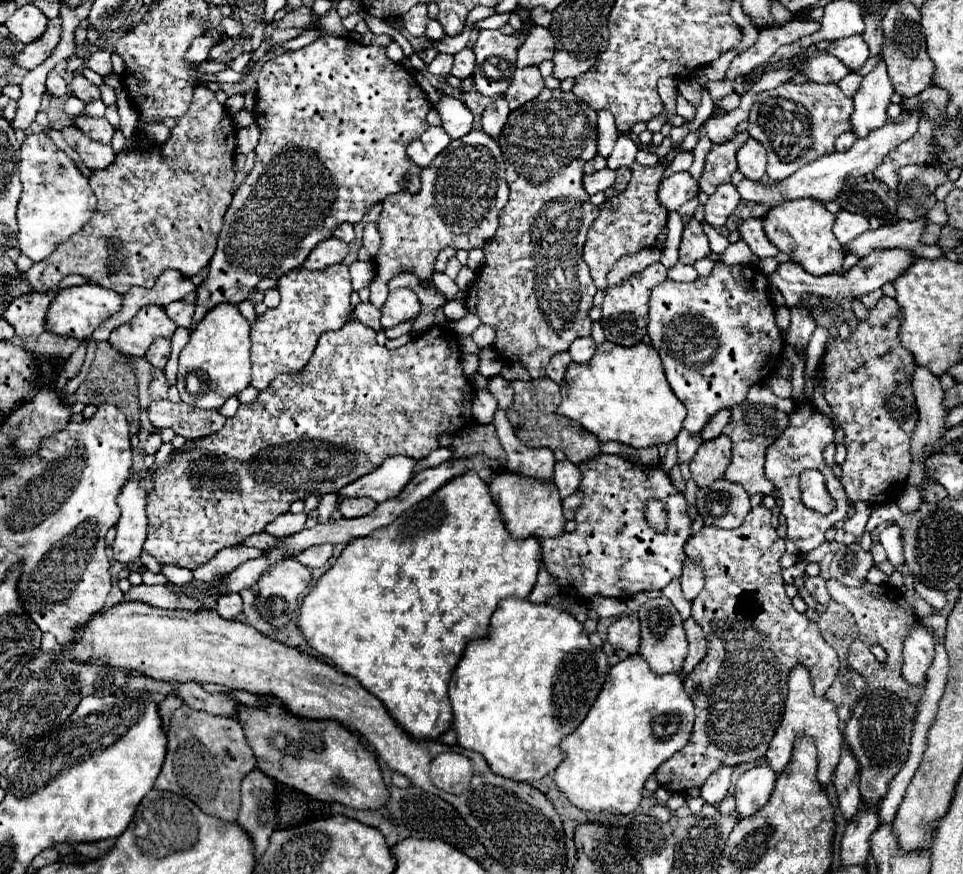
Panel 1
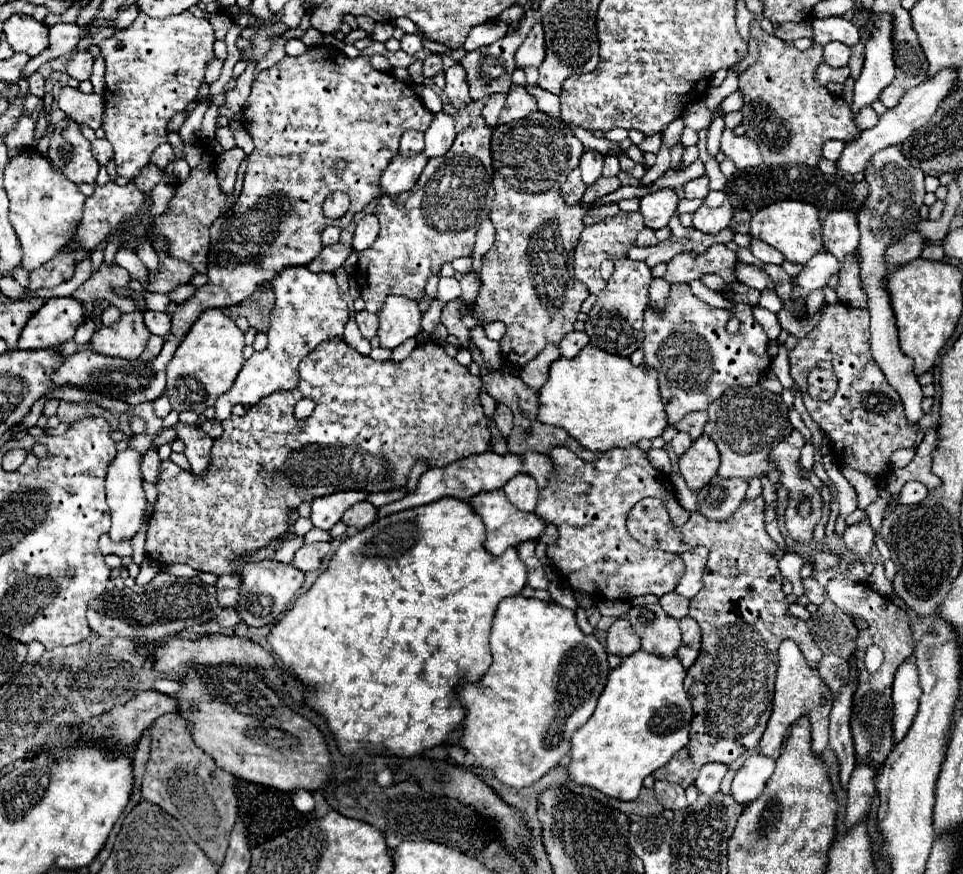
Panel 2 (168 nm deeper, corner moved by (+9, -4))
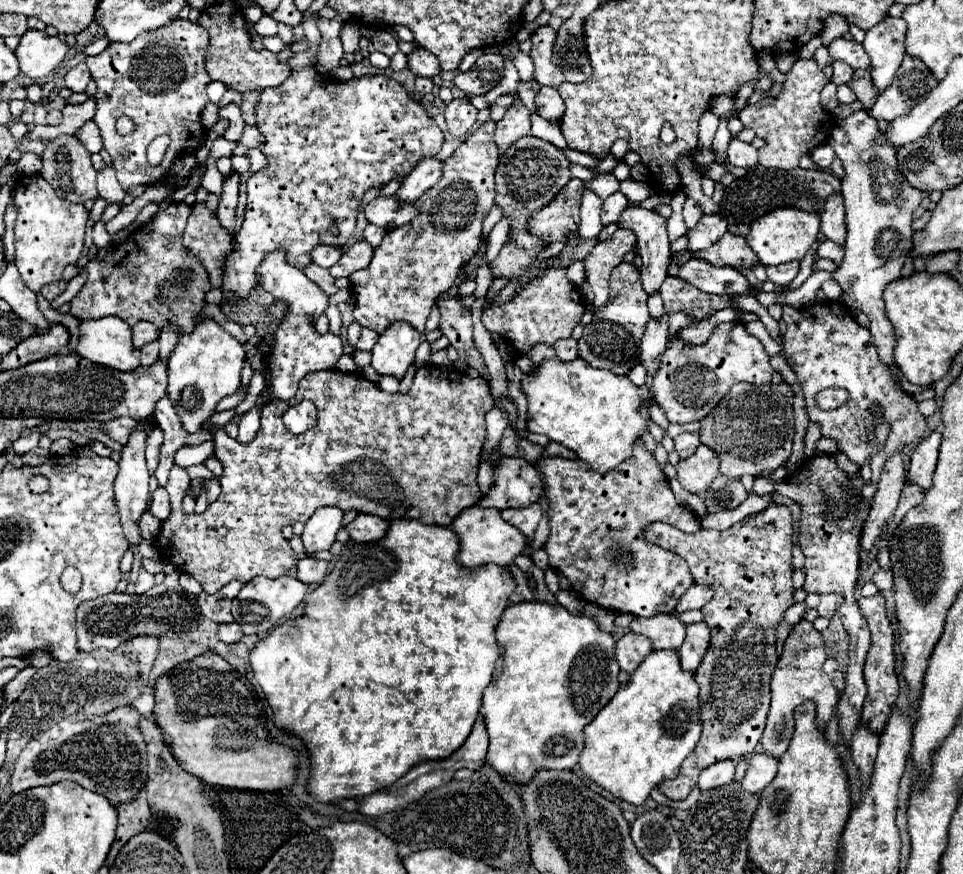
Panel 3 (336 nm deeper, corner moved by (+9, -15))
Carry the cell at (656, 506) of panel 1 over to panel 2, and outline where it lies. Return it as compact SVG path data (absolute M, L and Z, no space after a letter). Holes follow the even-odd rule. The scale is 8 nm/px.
M653 497L641 499L629 513L627 519L627 531L643 545L654 549L673 553L685 553L693 551L695 547L705 547L709 551L707 565L703 573L703 589L691 599L689 615L699 623L703 631L703 643L701 653L693 667L687 669L685 677L685 689L693 705L693 721L691 721L691 735L689 743L669 765L663 765L653 773L653 779L665 779L669 783L677 783L681 787L689 787L695 783L697 773L701 765L717 761L729 765L735 761L741 753L751 753L759 747L759 739L767 727L769 715L771 715L771 701L773 701L773 685L775 685L775 671L777 671L777 649L779 643L785 639L797 641L799 649L803 651L807 663L811 667L817 667L823 653L817 649L817 645L811 639L811 633L805 625L805 621L793 617L789 613L789 603L785 601L785 593L781 591L783 575L779 571L779 559L785 555L785 551L769 537L763 525L763 509L765 501L763 497L757 497L753 501L745 499L737 513L729 517L729 521L709 521L707 517L701 517L701 513L691 513L689 521L683 527L677 527L671 523L671 517L665 503Z

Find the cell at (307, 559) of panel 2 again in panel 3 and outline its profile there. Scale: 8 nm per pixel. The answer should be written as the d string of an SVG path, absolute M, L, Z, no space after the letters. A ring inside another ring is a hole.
M301 558L295 566L295 578L305 584L319 584L327 574L329 562L317 558Z

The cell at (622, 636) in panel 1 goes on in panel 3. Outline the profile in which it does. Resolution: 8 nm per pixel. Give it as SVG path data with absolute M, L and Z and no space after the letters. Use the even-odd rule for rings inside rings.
M627 632L619 642L617 642L617 648L615 648L615 656L617 656L617 662L621 666L621 670L627 670L629 674L635 672L635 668L639 666L639 662L651 654L651 644L645 636L641 634L635 634L635 632Z

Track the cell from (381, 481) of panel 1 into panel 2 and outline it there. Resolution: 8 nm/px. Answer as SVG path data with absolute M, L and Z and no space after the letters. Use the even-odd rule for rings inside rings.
M341 491L333 495L319 497L311 503L311 521L313 527L329 531L337 521L341 521L343 511L353 507L357 501L363 501L367 493L361 491Z

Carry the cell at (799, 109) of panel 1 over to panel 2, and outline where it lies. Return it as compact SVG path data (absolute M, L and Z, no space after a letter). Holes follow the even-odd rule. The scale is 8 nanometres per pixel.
M757 21L751 23L751 35L759 41L759 59L739 77L743 107L749 107L749 113L753 113L743 119L747 127L745 135L759 145L763 163L767 165L803 163L817 167L825 141L849 141L859 133L851 119L851 107L841 97L831 95L815 79L815 71L823 63L823 45L813 43L809 49L799 51L777 37L765 35Z

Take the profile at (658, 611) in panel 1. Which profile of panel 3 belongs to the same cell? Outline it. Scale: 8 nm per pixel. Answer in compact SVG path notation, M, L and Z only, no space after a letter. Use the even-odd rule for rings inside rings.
M673 614L635 618L629 628L637 634L645 634L651 640L653 650L679 650L685 638L685 624Z

